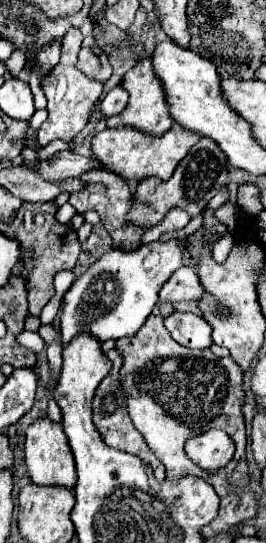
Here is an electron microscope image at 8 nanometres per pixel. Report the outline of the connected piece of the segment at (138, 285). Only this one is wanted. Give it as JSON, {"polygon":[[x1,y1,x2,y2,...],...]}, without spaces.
{"polygon":[[167,241,149,243,137,251,113,249,101,255,75,283,67,289,61,309,61,343,67,345,73,337,81,333,93,335,97,341,105,343,109,339,121,339,135,335,147,317,151,315,159,289,169,275,183,265,181,253,187,249,187,241]]}

